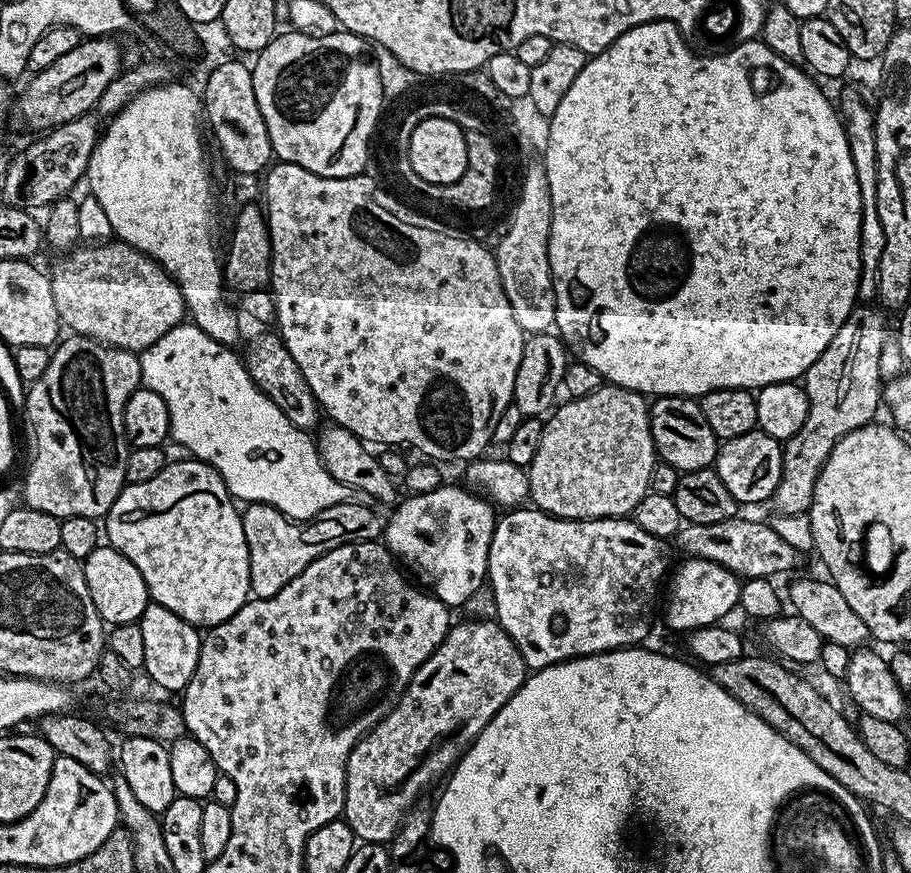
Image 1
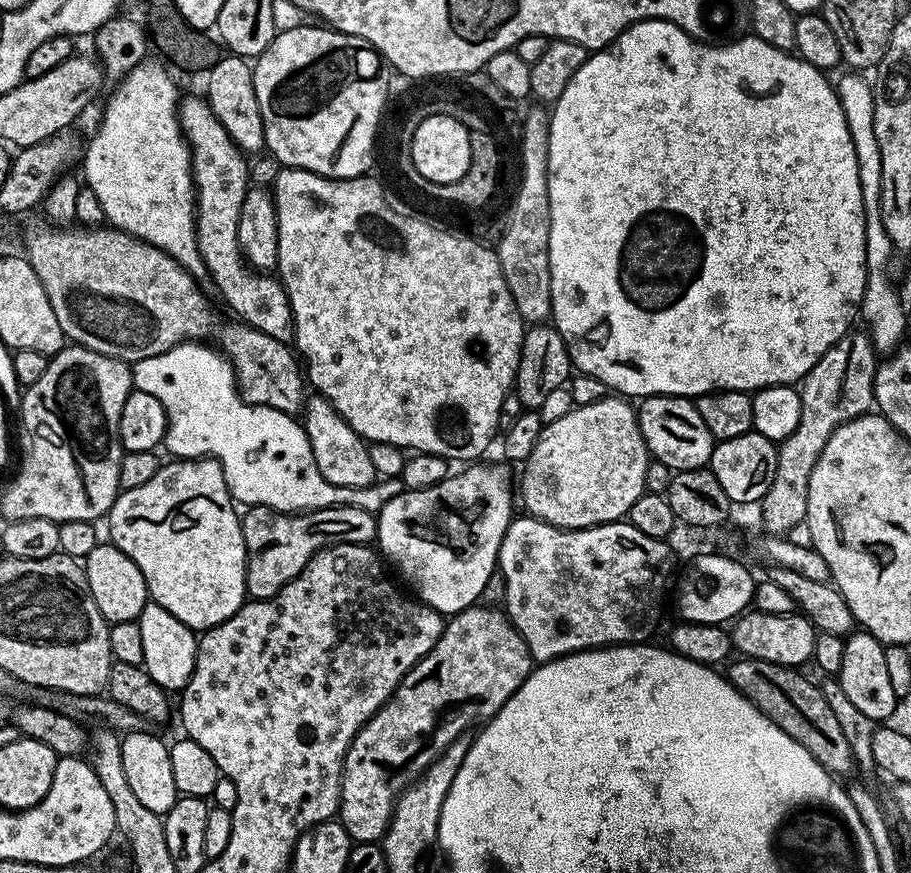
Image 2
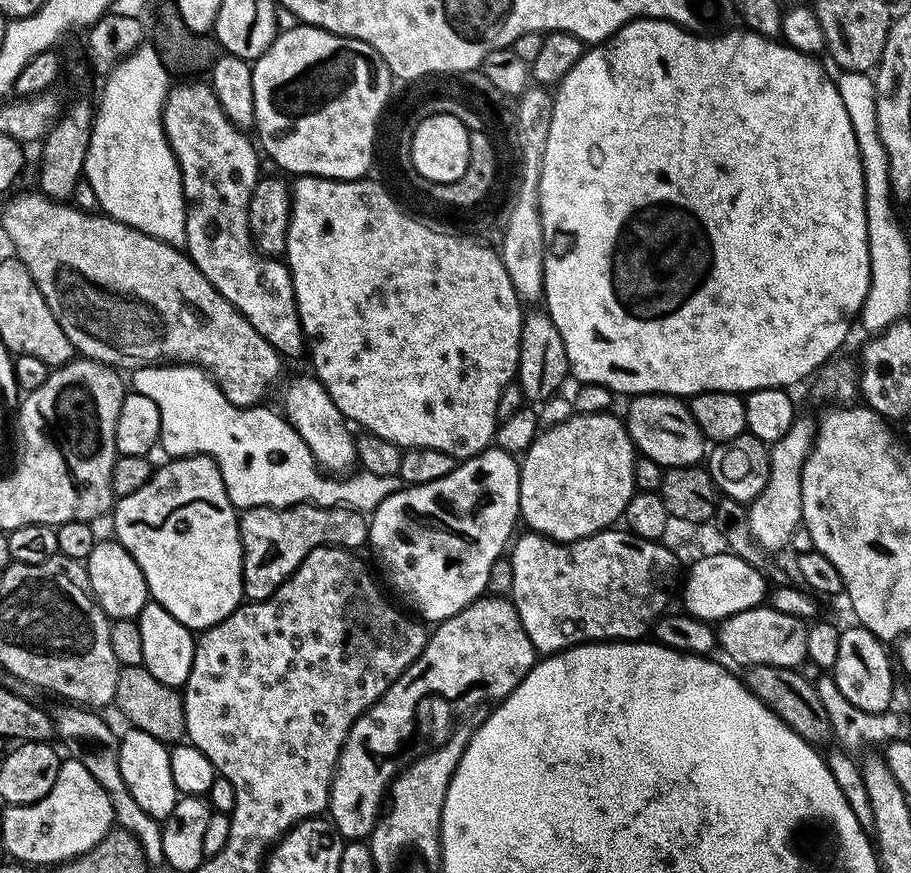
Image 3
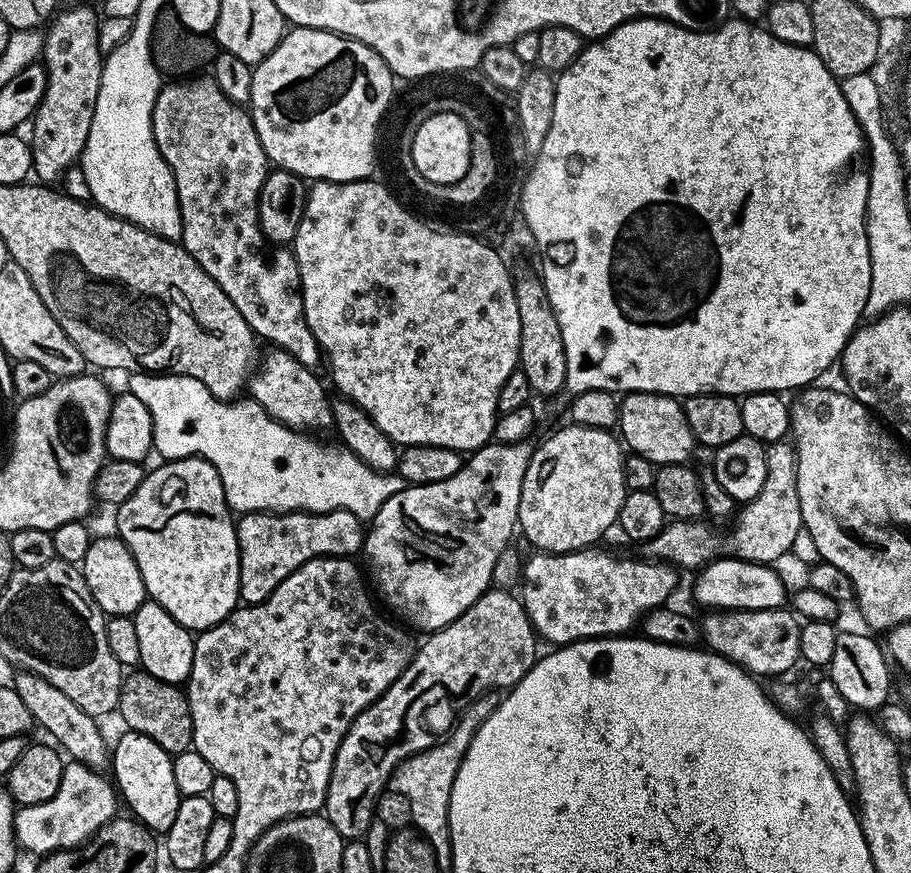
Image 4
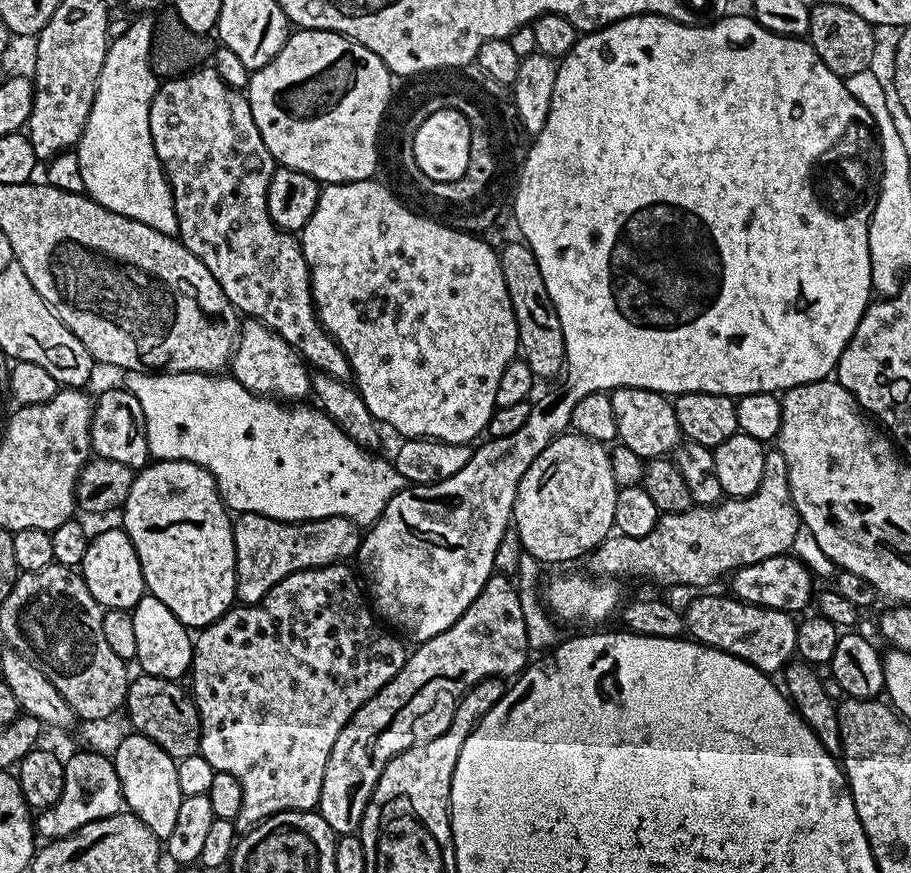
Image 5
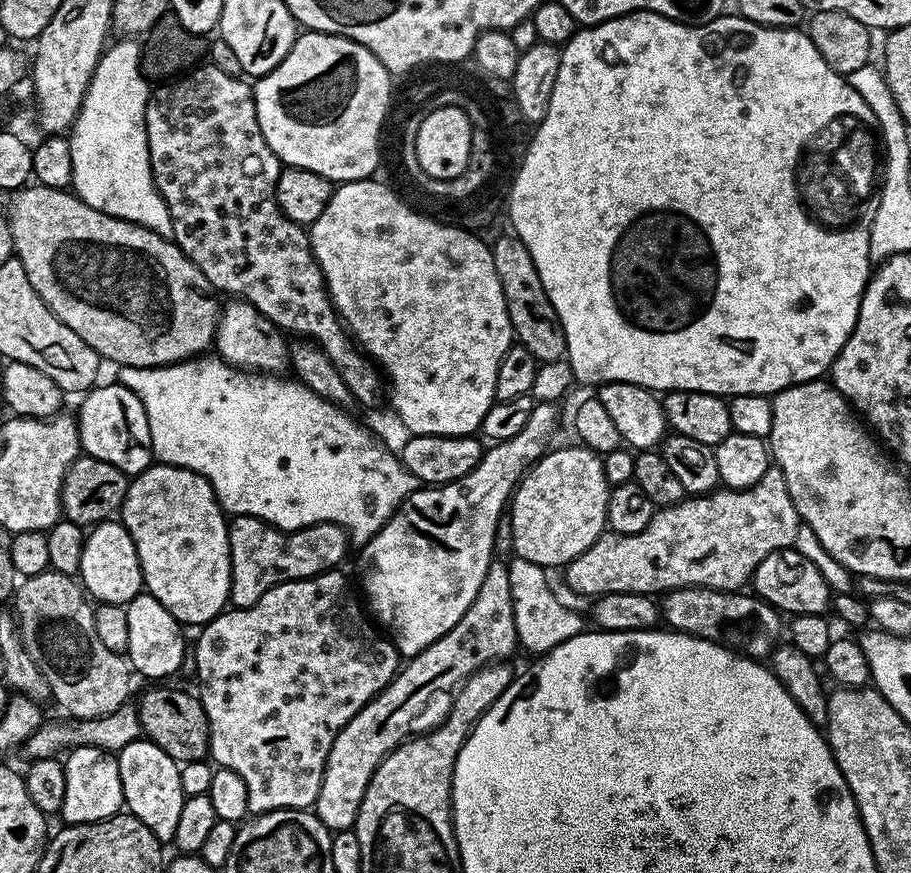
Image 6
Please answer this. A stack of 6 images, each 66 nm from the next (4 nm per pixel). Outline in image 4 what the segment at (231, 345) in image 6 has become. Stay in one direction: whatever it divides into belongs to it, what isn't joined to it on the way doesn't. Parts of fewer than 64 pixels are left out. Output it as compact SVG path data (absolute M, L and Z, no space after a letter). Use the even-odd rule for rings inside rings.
M269 347L268 353L263 353L258 367L248 377L246 385L247 395L266 414L270 414L279 424L297 430L316 430L312 428L332 428L332 406L330 395L324 389L322 381L316 377L313 369L302 366L298 358L286 354L286 350ZM264 360L264 361L263 361Z

